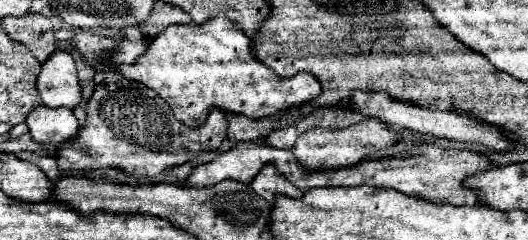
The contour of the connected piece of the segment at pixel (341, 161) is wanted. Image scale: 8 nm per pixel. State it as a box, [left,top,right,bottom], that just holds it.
[292,118,402,170]

